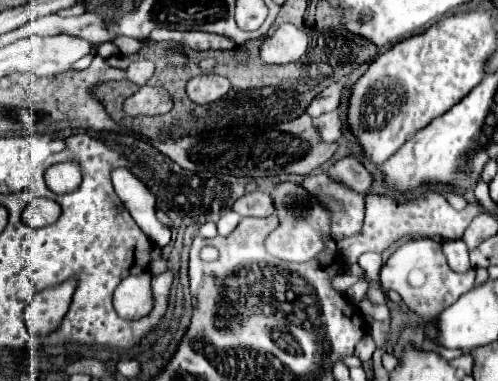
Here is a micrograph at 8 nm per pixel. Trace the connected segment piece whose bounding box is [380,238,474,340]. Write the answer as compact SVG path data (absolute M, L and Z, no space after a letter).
M408 238L398 244L398 248L390 254L390 258L382 266L382 278L380 278L382 288L396 290L404 304L420 314L426 322L426 338L436 340L436 330L432 326L434 318L450 304L454 304L464 292L472 290L474 286L474 270L466 274L456 274L450 270L448 262L444 260L444 254L440 250L440 242L432 238Z

